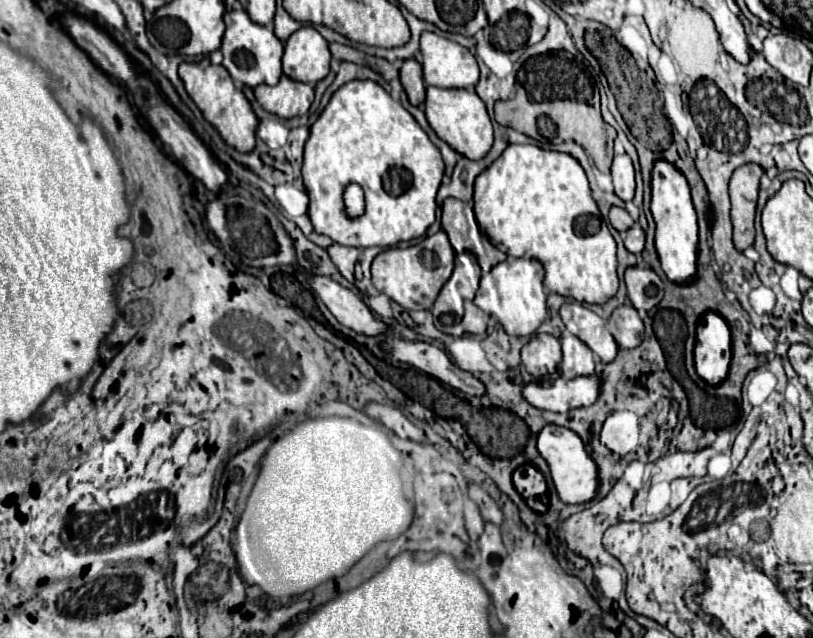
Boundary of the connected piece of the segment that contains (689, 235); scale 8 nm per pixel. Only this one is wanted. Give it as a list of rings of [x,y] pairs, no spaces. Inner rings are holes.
[[[654,160],[652,168],[652,216],[656,222],[656,250],[662,264],[664,274],[672,282],[690,282],[696,270],[698,256],[698,224],[696,210],[692,206],[690,194],[680,194],[680,190],[688,192],[688,182],[684,174],[668,160]]]

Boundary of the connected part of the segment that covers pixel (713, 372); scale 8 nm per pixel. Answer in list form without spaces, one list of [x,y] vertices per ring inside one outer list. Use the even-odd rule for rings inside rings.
[[[706,312],[696,328],[696,368],[708,384],[724,382],[732,356],[731,331],[726,320],[714,312]]]

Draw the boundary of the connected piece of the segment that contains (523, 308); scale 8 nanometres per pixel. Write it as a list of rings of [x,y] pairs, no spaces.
[[[506,258],[498,266],[483,275],[476,292],[474,304],[486,314],[496,316],[498,323],[510,336],[532,336],[538,326],[546,320],[546,292],[542,286],[544,268],[538,260],[528,258]]]

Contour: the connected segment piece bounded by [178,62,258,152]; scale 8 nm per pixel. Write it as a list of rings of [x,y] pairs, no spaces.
[[[184,62],[178,70],[188,96],[194,100],[194,104],[200,108],[200,112],[204,114],[204,118],[220,132],[222,140],[236,148],[238,152],[252,152],[254,144],[256,144],[256,126],[258,126],[258,118],[250,108],[250,102],[246,100],[246,96],[242,94],[242,90],[238,90],[228,74],[228,70],[224,66],[200,66],[196,62]]]

